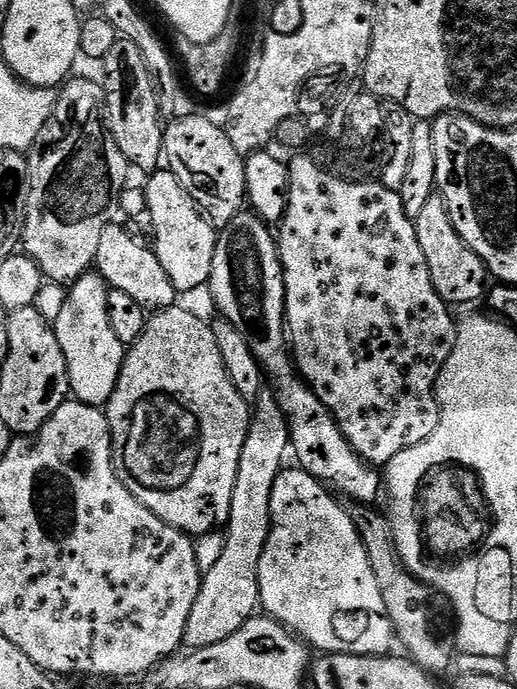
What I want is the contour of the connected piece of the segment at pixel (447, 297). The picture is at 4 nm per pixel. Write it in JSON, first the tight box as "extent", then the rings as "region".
{"extent":[414,194,490,306],"region":[[[433,194],[426,201],[426,206],[422,206],[422,214],[418,214],[414,223],[418,246],[422,246],[422,254],[426,254],[426,266],[430,266],[434,290],[438,290],[444,303],[457,306],[456,304],[472,304],[475,300],[483,301],[490,284],[490,273],[484,267],[482,258],[478,258],[478,254],[474,254],[474,250],[462,242],[458,230],[454,230],[454,222],[450,222],[444,199],[439,194]]]}

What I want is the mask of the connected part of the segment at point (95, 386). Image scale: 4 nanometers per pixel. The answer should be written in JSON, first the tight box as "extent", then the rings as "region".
{"extent":[54,270,126,406],"region":[[[89,270],[67,289],[67,298],[60,316],[54,321],[58,346],[62,346],[62,354],[66,358],[68,367],[68,386],[71,395],[83,404],[97,406],[107,405],[108,399],[114,394],[114,386],[118,386],[120,371],[124,365],[126,345],[114,334],[114,326],[110,326],[110,314],[108,313],[108,284],[99,272]]]}

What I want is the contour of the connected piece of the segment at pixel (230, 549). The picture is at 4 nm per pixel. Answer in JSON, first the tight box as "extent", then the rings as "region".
{"extent":[185,395,289,649],"region":[[[261,395],[255,401],[248,422],[242,458],[238,458],[238,478],[234,482],[234,498],[230,498],[230,518],[223,529],[222,554],[218,562],[203,573],[198,598],[194,598],[194,610],[190,610],[190,618],[186,622],[185,649],[205,648],[230,638],[234,630],[242,630],[244,623],[257,615],[260,608],[258,566],[272,528],[270,490],[274,490],[274,478],[278,478],[285,467],[284,455],[287,457],[289,452],[288,420],[282,406],[275,395]]]}

